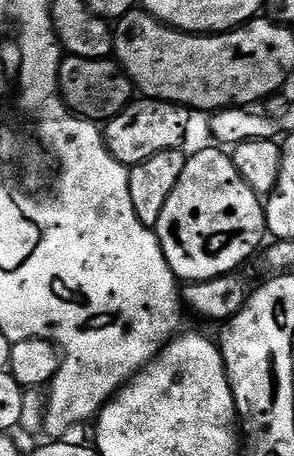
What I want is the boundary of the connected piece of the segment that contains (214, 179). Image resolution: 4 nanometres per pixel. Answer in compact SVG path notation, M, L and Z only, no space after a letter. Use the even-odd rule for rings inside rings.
M226 149L199 150L188 157L185 172L169 196L154 231L175 277L184 283L208 282L234 274L242 262L264 245L267 215L260 195L237 172L235 159Z

